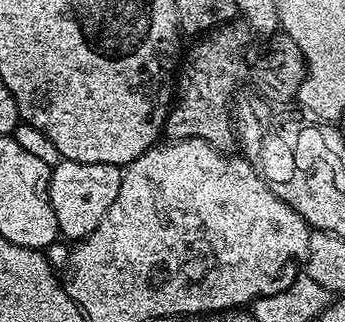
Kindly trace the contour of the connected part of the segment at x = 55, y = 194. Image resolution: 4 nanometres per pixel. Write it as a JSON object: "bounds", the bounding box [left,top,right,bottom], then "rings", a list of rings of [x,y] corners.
{"bounds":[49,160,123,243],"rings":[[[60,160],[51,171],[49,203],[53,203],[53,215],[57,215],[57,227],[68,242],[74,243],[97,231],[97,223],[107,217],[117,191],[121,191],[123,169],[105,163],[77,163]]]}

